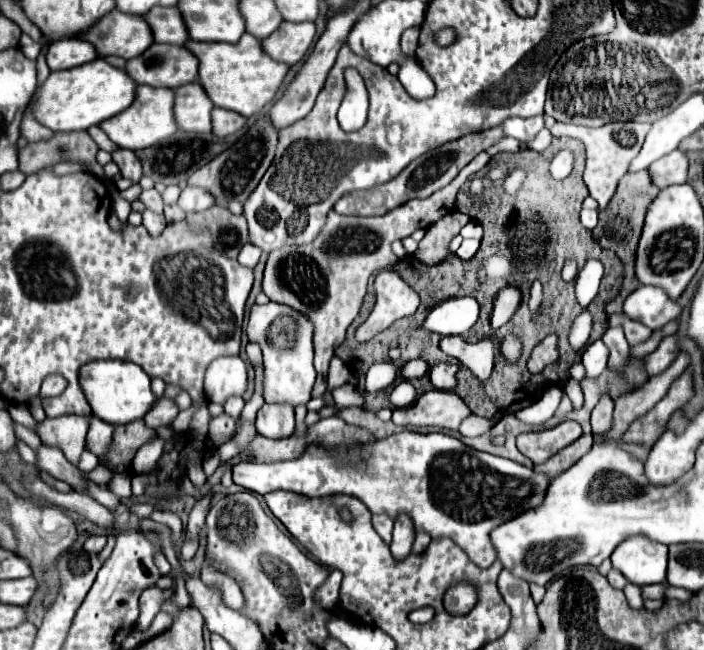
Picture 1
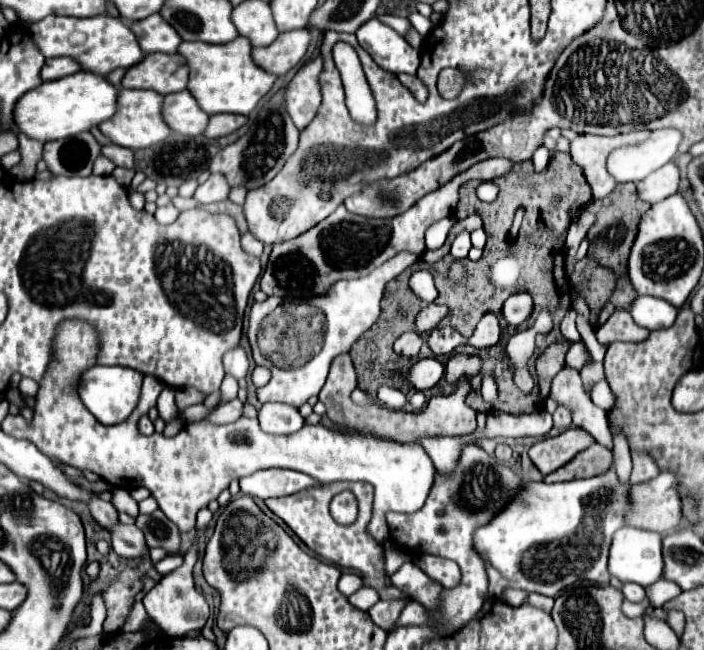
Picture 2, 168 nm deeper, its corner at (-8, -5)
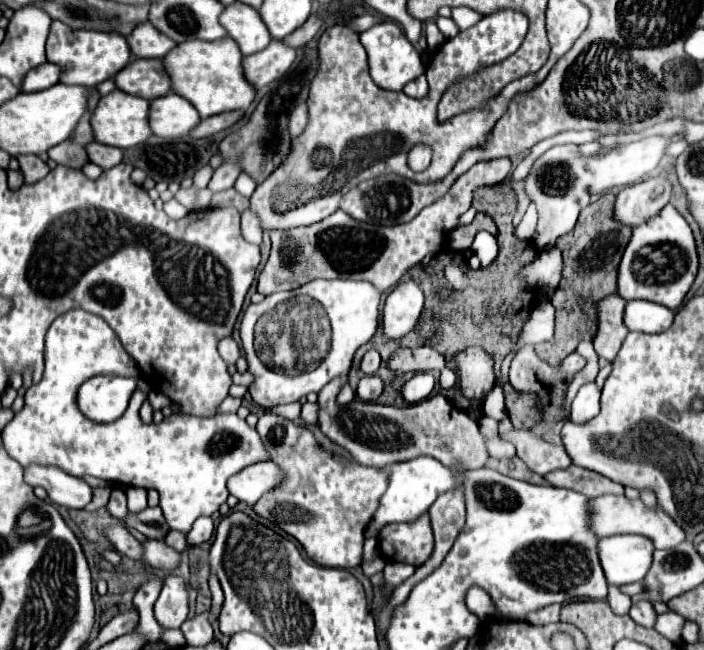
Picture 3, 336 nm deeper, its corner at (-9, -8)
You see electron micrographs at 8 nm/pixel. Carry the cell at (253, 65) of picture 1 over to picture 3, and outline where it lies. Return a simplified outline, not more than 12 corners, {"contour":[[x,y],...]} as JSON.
{"contour":[[231,37],[175,45],[163,67],[201,119],[247,109],[255,89]]}

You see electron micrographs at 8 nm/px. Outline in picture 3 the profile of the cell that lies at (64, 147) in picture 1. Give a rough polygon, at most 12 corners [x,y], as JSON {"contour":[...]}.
{"contour":[[89,111],[77,133],[47,153],[59,165],[81,169],[89,161],[93,141]]}

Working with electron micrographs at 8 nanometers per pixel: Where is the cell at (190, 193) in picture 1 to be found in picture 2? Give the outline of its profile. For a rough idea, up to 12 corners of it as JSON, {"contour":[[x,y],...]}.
{"contour":[[212,174],[198,186],[198,204],[222,202],[228,198],[226,178]]}

